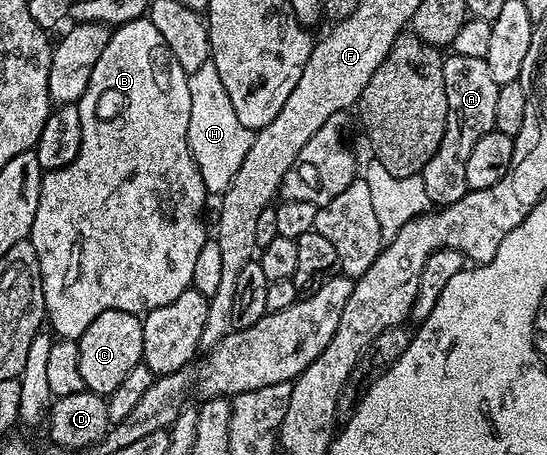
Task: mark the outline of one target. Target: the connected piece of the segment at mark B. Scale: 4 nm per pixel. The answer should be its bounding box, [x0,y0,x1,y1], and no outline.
[30,19,209,339]

